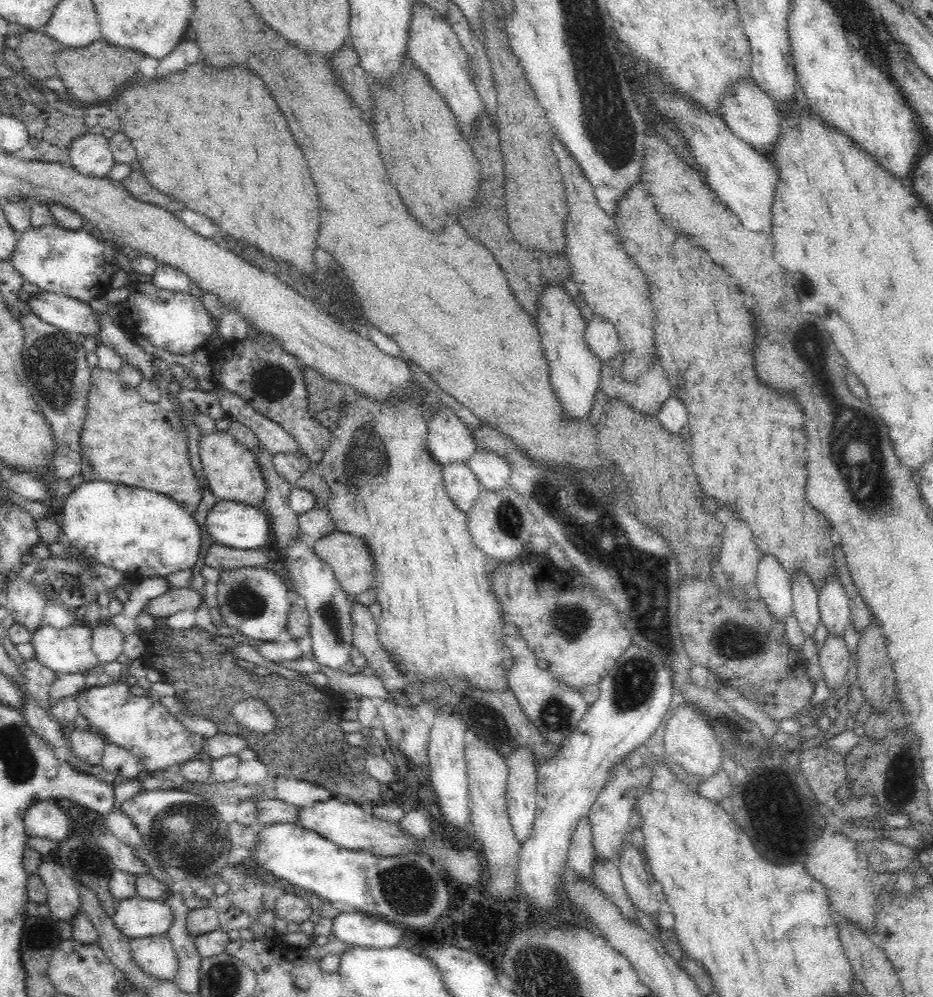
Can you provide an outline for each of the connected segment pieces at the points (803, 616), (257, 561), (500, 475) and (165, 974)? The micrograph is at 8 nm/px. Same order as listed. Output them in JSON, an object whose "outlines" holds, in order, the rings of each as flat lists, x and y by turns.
{"outlines":[[[798,571,791,578,793,612,805,636,812,637,821,621,819,615,819,597,814,583,804,571]],[[214,543,208,548,204,564,220,570,232,570,240,566,261,566,269,569,270,558,259,549,233,549,220,543]],[[476,449,468,459,469,470,477,477,479,485,485,490,498,492,509,487,511,469,504,458,492,451]],[[168,934,130,938,132,963,160,981,174,981,178,972,178,956]]]}

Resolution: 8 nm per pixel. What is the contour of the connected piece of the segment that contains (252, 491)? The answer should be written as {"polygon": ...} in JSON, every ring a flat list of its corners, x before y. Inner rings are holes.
{"polygon":[[228,431,203,433,199,440,200,459,209,489,218,500,262,505,267,492,265,478,258,467,255,454,236,440]]}

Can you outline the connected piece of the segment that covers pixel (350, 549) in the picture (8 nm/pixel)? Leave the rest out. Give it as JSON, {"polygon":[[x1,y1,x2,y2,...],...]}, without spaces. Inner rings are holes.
{"polygon":[[333,531,311,544,316,555,330,565,348,596,355,597,372,588,375,564,363,540,352,534]]}

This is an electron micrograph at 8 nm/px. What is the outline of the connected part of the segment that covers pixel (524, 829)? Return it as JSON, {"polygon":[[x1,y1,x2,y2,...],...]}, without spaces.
{"polygon":[[530,745,518,746,505,760,509,773,506,788,508,816,514,836,520,844,530,834,537,807,537,766]]}

